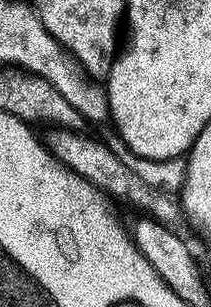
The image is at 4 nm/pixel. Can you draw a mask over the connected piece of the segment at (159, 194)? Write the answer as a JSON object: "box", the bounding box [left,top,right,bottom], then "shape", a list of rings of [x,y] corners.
{"box":[42,127,182,226],"shape":[[[49,127],[42,143],[49,154],[60,161],[65,168],[71,168],[86,182],[90,182],[101,192],[107,194],[113,201],[125,200],[128,204],[140,208],[141,213],[154,217],[158,222],[172,226],[176,219],[181,219],[182,209],[179,199],[173,193],[156,187],[155,184],[144,180],[124,160],[119,160],[106,145],[84,132],[75,132],[69,128]]]}

